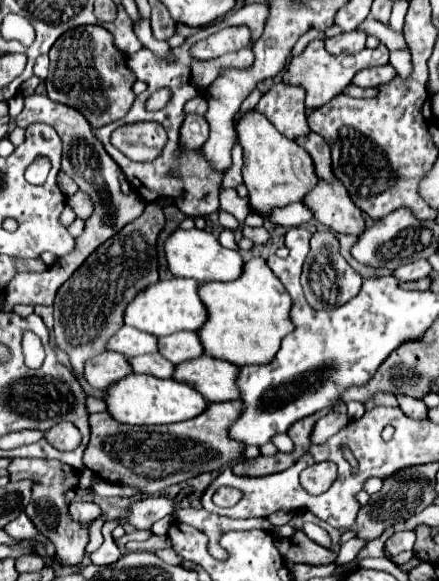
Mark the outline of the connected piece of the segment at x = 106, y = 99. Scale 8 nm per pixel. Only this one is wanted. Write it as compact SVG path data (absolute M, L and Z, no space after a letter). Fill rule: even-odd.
M81 25L63 33L49 51L49 75L45 79L47 97L51 101L77 109L91 127L109 125L123 119L133 101L135 73L127 67L127 55L117 49L113 35L101 25Z

